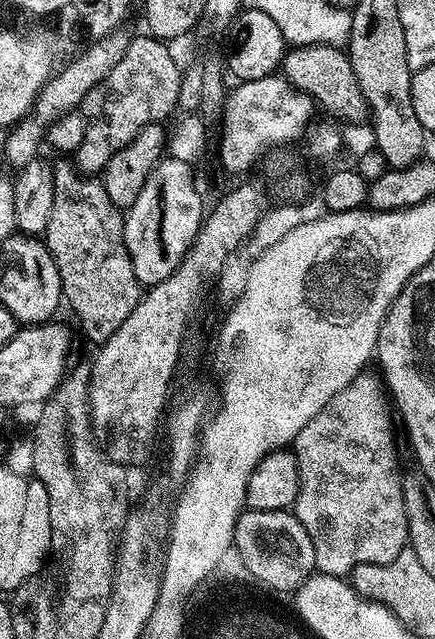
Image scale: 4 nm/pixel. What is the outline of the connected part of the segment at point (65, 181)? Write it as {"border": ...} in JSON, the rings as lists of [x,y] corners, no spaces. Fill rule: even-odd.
{"border":[[[58,161],[62,162],[53,163],[56,200],[52,200],[52,216],[48,220],[44,245],[58,266],[63,299],[67,303],[74,302],[79,324],[90,333],[95,344],[101,344],[111,330],[124,324],[128,312],[136,308],[138,299],[142,297],[144,287],[136,280],[128,256],[123,211],[108,200],[108,192],[104,192],[97,177],[83,172],[73,161]],[[98,318],[106,319],[98,322]]]}

